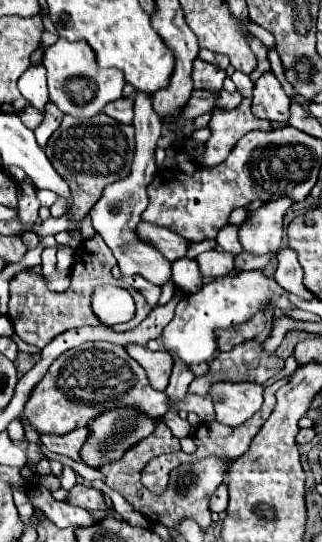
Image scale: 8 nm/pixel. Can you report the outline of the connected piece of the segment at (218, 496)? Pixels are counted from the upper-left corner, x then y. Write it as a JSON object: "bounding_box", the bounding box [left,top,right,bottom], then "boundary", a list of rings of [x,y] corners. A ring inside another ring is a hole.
{"bounding_box":[209,484,227,512],"boundary":[[[225,484],[219,486],[219,490],[211,496],[209,504],[211,504],[211,512],[223,512],[223,510],[227,510],[227,486]]]}

